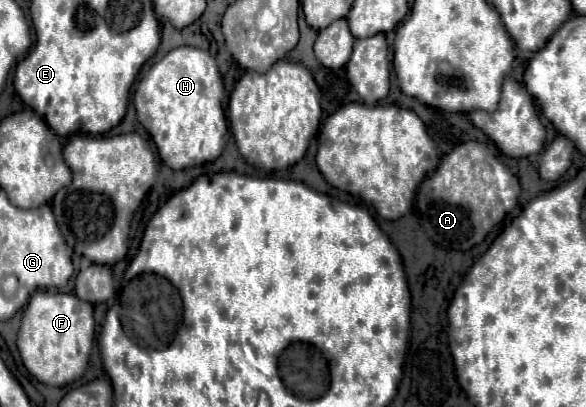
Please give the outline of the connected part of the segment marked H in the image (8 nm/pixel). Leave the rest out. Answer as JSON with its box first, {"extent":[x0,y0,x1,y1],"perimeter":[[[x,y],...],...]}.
{"extent":[133,45,227,169],"perimeter":[[[183,45],[183,47],[171,49],[161,61],[153,63],[147,69],[147,73],[141,77],[135,89],[133,103],[137,109],[137,119],[153,137],[163,163],[171,169],[185,169],[185,167],[213,161],[221,155],[223,135],[227,133],[227,121],[225,121],[221,99],[223,99],[223,81],[221,81],[215,59],[203,49]]]}

